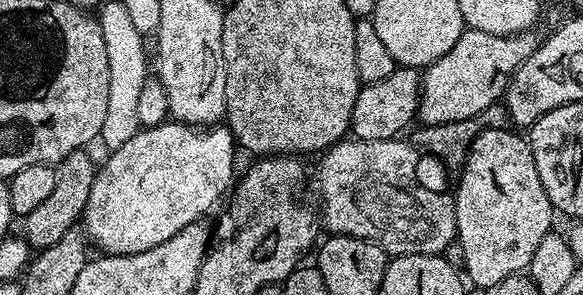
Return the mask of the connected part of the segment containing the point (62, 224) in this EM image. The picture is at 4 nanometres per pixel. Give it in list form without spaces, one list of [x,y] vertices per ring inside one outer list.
[[[87,148],[70,151],[55,166],[56,178],[51,194],[30,215],[22,219],[22,236],[33,250],[49,249],[66,235],[66,231],[77,228],[78,222],[83,218],[86,199],[90,199],[90,187],[94,187],[94,179],[98,168],[97,162],[92,162]]]

